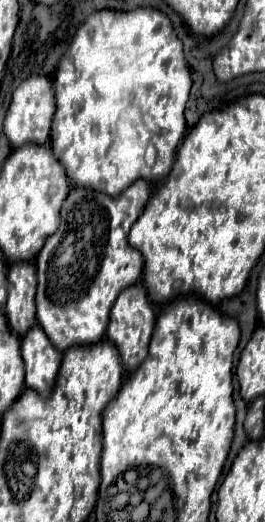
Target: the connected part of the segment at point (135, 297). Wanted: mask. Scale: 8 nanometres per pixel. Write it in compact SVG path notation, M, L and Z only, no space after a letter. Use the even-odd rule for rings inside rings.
M139 282L139 284L133 284L133 286L125 288L119 294L119 298L117 298L117 302L111 310L107 338L119 348L121 360L123 360L123 366L125 366L127 372L137 370L137 366L145 360L149 340L151 340L151 334L153 334L153 324L155 324L155 314L153 314L153 308L151 308L145 286Z

